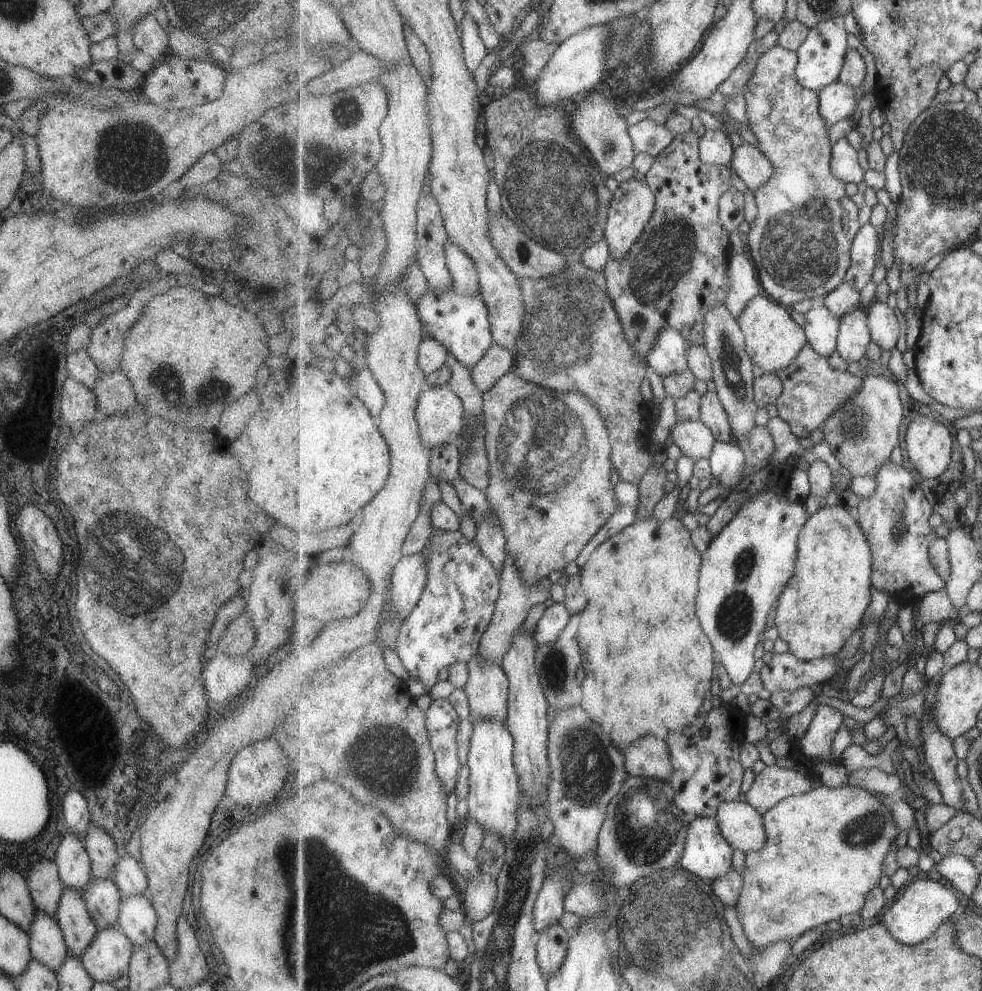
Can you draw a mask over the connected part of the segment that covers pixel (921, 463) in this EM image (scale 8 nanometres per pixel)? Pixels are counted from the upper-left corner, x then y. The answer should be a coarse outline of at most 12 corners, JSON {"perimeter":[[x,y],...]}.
{"perimeter":[[918,415],[906,432],[906,452],[925,478],[952,461],[949,428]]}

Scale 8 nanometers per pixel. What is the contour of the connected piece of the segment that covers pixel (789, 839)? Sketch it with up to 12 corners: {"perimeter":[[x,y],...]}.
{"perimeter":[[880,793],[763,816],[736,904],[767,949],[859,914],[895,846]]}

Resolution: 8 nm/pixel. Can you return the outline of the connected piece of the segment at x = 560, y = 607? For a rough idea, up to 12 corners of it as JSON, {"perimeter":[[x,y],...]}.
{"perimeter":[[555,603],[537,623],[539,648],[557,642],[571,620],[565,603]]}

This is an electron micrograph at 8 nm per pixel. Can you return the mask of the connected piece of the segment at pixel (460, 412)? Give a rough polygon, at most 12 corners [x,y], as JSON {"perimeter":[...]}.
{"perimeter":[[426,386],[416,417],[426,447],[459,442],[467,420],[451,386]]}

